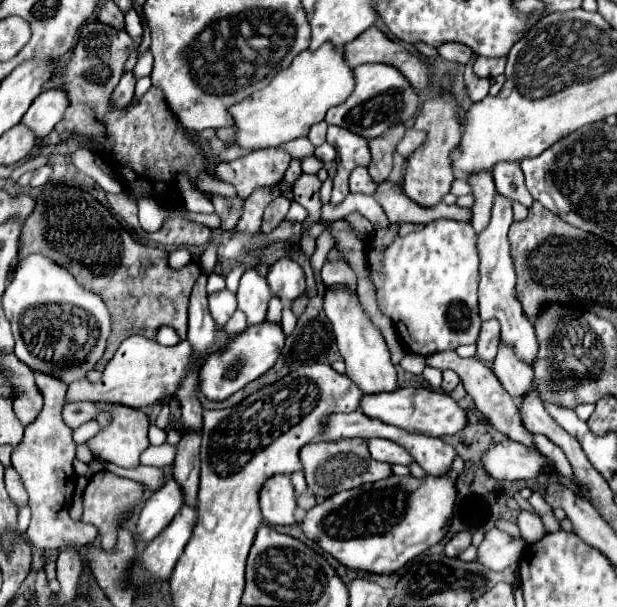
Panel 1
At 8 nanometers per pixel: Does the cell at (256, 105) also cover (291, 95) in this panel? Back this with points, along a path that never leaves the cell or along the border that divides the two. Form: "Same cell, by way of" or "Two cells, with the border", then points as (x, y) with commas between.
Same cell, by way of (269, 107)

